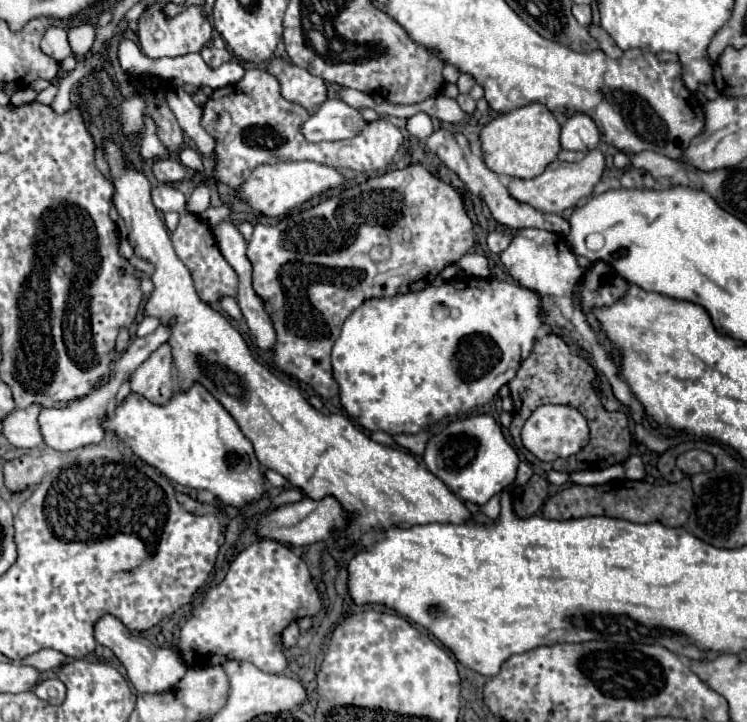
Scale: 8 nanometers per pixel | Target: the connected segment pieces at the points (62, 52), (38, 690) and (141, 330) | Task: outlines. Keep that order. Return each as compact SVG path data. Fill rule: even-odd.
M49 26L45 30L45 36L41 40L41 50L55 58L57 62L65 60L69 54L71 54L71 46L69 46L69 40L67 40L67 30L59 28L59 26Z
M47 678L35 686L35 694L49 704L61 704L65 700L65 684L59 678Z
M145 316L145 318L137 324L137 336L147 336L147 334L151 334L157 326L159 326L159 318L157 318L157 316Z

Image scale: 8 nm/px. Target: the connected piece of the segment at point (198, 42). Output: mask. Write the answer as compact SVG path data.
M155 2L139 18L137 36L139 36L141 50L149 58L155 60L155 58L163 58L163 56L179 56L179 54L187 54L187 52L199 52L205 44L211 42L213 28L211 28L207 16L201 12L201 8L189 6L183 14L175 16L173 20L167 20L163 16L163 6L165 6L165 2Z

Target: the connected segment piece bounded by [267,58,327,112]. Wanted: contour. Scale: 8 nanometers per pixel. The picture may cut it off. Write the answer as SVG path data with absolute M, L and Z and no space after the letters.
M273 58L267 66L267 72L271 72L281 82L281 94L289 102L303 106L307 112L317 110L317 106L321 106L321 102L327 98L325 82L295 64Z

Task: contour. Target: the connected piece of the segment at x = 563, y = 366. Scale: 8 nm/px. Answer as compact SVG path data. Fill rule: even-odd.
M547 334L543 336L541 340L535 342L533 346L533 352L527 360L521 362L521 368L517 372L517 376L509 382L509 388L511 388L511 398L513 398L513 422L509 426L511 430L511 436L513 436L513 442L515 446L525 454L525 458L541 468L543 472L549 472L553 470L553 462L541 462L537 460L521 442L521 428L525 424L525 420L533 414L535 408L543 406L543 404L567 404L567 406L579 406L579 404L597 404L597 396L601 396L601 392L595 388L593 380L597 378L597 372L595 368L581 356L575 356L571 354L569 346L563 342L563 338L559 338L557 334Z

